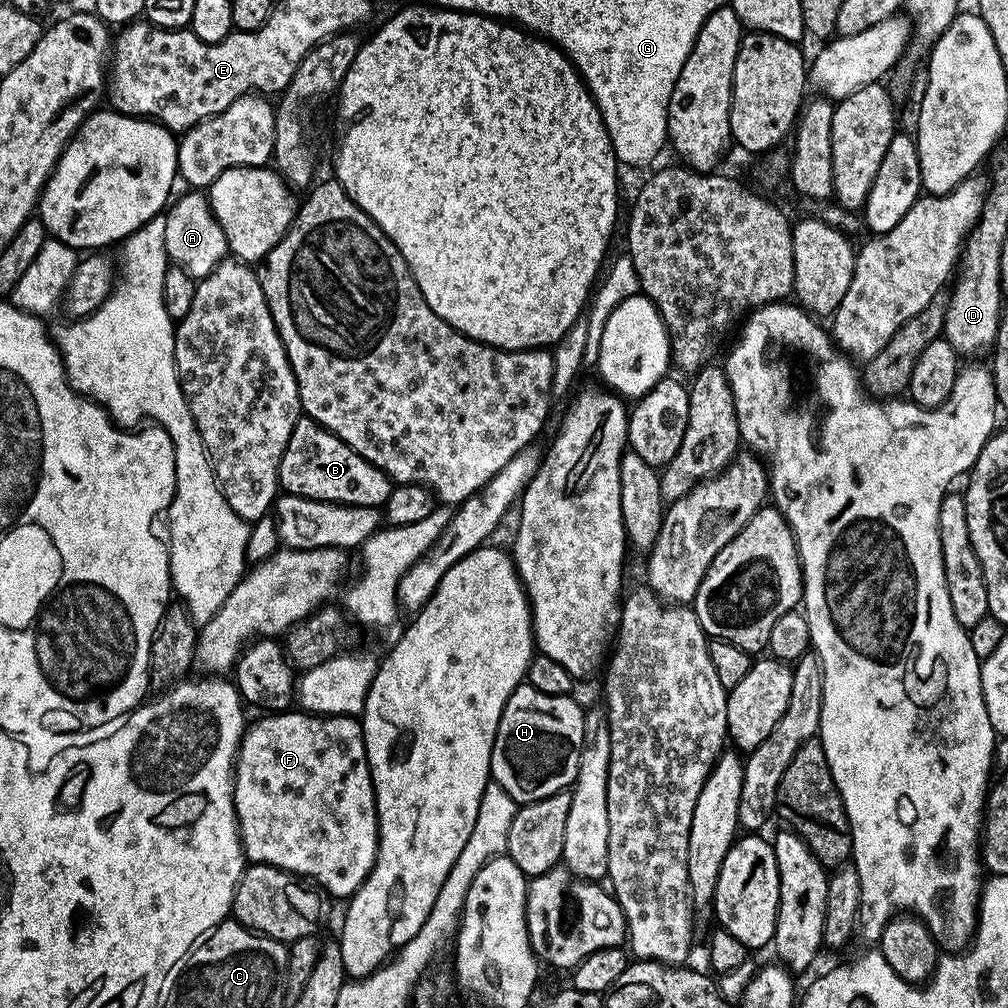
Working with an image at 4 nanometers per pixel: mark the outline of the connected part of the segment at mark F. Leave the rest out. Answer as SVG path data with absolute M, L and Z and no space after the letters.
M280 710L265 715L268 717L258 721L253 728L251 725L240 741L232 781L240 843L252 864L280 867L297 877L317 880L312 882L325 893L351 898L363 886L374 866L378 839L376 795L364 749L364 730L361 721L351 716L292 711Z

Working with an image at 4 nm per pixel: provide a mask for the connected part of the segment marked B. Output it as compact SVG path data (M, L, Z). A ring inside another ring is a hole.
M301 415L290 434L290 442L280 459L279 487L290 496L305 496L311 500L327 500L330 504L353 504L367 508L387 505L394 487L393 481L380 468L356 453L333 432Z

